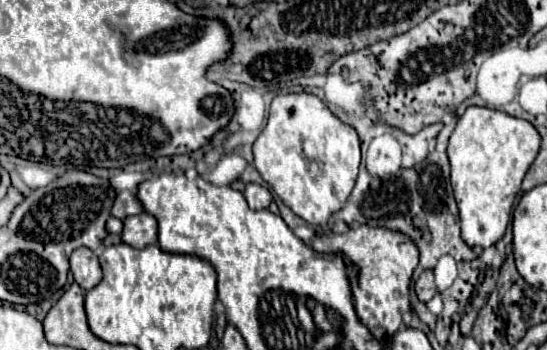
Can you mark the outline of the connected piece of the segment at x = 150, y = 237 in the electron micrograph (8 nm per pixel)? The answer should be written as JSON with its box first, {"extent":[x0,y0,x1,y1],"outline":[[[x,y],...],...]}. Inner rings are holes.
{"extent":[123,212,157,248],"outline":[[[141,212],[137,216],[129,216],[123,220],[123,242],[133,248],[145,248],[149,244],[157,242],[157,228],[155,218],[147,212]]]}

